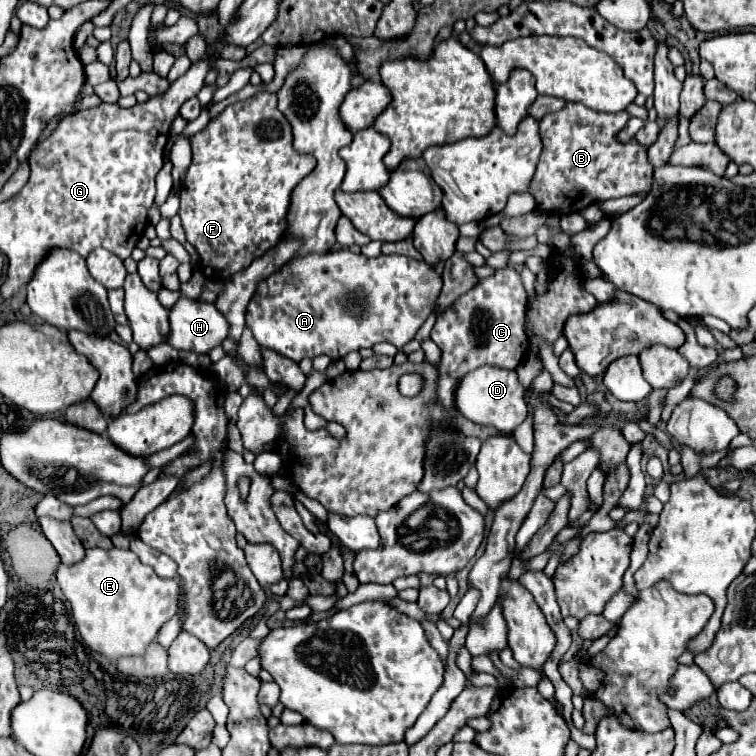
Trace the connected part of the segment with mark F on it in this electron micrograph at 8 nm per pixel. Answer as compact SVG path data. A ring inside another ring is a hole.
M266 91L228 105L218 117L210 119L200 133L190 135L188 141L192 145L192 163L184 177L184 189L180 189L178 215L182 219L186 239L200 255L202 273L212 281L228 281L254 259L278 245L278 237L282 237L282 227L286 223L290 193L294 185L314 169L314 157L294 151L290 125L276 109L276 95Z

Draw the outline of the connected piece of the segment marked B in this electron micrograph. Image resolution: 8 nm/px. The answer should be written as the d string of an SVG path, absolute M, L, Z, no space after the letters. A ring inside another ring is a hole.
M566 103L564 109L546 113L540 119L540 137L544 143L540 163L536 167L534 179L530 183L530 193L536 197L536 209L544 213L576 213L588 205L594 205L604 199L614 197L628 197L628 195L646 195L652 185L652 165L646 157L646 147L636 145L632 139L630 143L620 143L616 133L626 125L628 113L618 113L618 117L602 117L602 113L594 113L584 105Z

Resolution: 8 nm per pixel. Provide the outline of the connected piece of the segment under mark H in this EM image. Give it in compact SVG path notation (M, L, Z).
M182 297L170 309L170 345L208 355L230 335L230 323L212 303Z

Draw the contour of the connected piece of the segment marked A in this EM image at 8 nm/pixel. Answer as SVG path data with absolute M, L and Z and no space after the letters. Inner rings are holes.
M348 249L328 251L322 255L312 253L290 261L258 285L252 301L248 303L246 327L252 331L260 347L272 349L294 363L320 355L328 355L332 361L338 361L350 351L370 349L382 341L402 349L416 337L426 317L434 311L440 291L442 277L428 263L404 255L378 255L370 259Z

